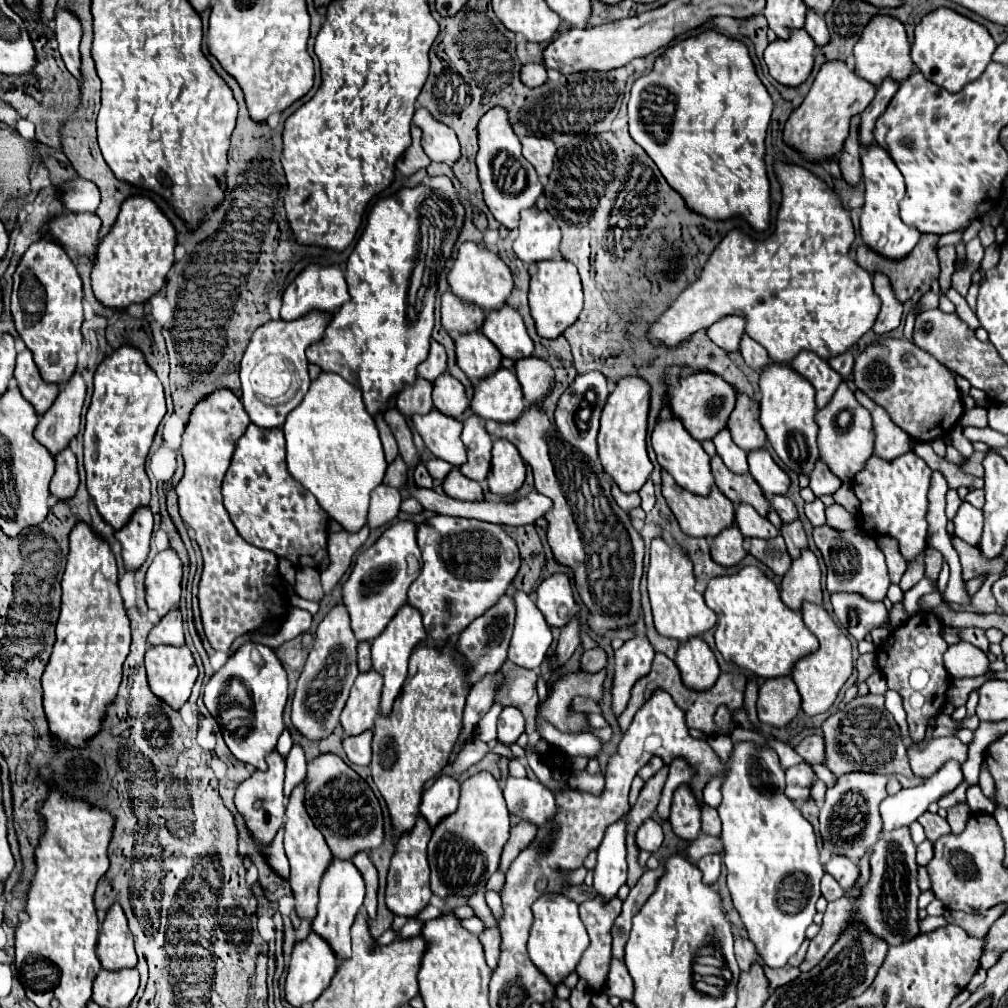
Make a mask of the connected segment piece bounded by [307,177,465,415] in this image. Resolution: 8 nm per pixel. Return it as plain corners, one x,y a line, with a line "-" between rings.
431,177
429,187
403,187
397,195
377,201
369,213
367,225
345,267
351,301
331,317
325,337
307,349
307,361
319,365
321,371
337,373
351,385
359,387
371,415
383,415
389,409
389,399
405,385
415,383
417,365
429,355
437,277
451,257
453,245
463,227
463,217
465,207
457,199
457,191
447,177

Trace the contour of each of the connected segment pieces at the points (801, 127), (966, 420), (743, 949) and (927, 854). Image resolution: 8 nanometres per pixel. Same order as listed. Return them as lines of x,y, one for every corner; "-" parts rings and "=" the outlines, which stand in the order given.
825,63
817,73
805,101
785,123
783,141
803,153
803,157
811,163
823,163
837,157
843,151
845,139
849,137
849,121
873,101
875,91
875,85
859,79
845,63
=
971,409
971,411
965,411
965,417
963,417
963,423
959,421
957,427
963,429
967,425
973,425
973,427
987,427
987,409
=
733,931
733,935
735,935
735,957
737,957
737,963
739,963
741,971
747,971
747,967
751,967
751,963
759,959
755,955
755,945
749,939
743,939
737,931
=
925,839
921,845
917,845
917,865
927,867
931,859
933,859
933,843

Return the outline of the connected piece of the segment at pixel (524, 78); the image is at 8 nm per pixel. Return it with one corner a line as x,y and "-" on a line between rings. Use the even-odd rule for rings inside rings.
527,63
521,67
521,83
527,87
539,87
547,81
545,67
539,63

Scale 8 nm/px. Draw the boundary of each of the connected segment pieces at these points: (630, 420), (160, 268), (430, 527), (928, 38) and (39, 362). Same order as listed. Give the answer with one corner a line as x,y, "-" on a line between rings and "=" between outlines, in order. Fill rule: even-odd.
621,379
613,393
607,399
607,405
601,415
601,429
599,429
599,463
617,483
623,493
639,491
647,479
651,477
653,465
647,457
647,413
649,413
649,387
643,379
=
131,197
127,203
123,203
115,225
111,231
101,239
93,261
93,271
91,271
91,287
95,293
95,299
111,309
127,309
133,303
145,303
151,299
155,293
161,291
165,285
165,275
173,265
173,249
175,249
175,229
169,223
169,219
159,211
159,207
149,199
149,197
=
433,515
417,527
417,545
423,555
423,569
417,581
411,585
409,605
421,613
425,631
433,639
433,645
443,649
449,641
455,639
455,635
461,635
477,617
481,617
507,593
521,565
519,549
517,543
499,525
445,515
=
941,7
925,15
921,23
915,27
915,39
909,53
911,53
911,61
915,63
915,67
923,73
927,81
937,83
949,93
957,93
985,71
985,67
991,63
991,55
995,47
997,45
993,37
983,25
951,9
=
41,237
23,255
13,275
11,315
19,337
33,353
33,361
45,383
63,385
77,371
77,353
81,351
83,323
83,287
75,263
61,245

